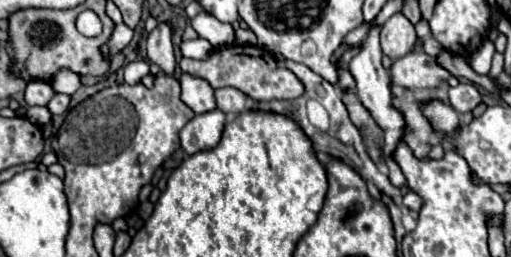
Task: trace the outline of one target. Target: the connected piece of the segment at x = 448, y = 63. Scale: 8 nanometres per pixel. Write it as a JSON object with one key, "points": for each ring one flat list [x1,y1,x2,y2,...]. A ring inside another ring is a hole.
{"points":[[444,50,437,55,436,62,444,67,446,71,450,71,454,77,464,77,464,79,468,79,468,81,472,81,472,83,482,85,482,87,488,89,488,91,494,91,494,83,492,83,488,77,474,73,472,67,464,61,464,57,452,55,452,53,448,53,448,51]]}

